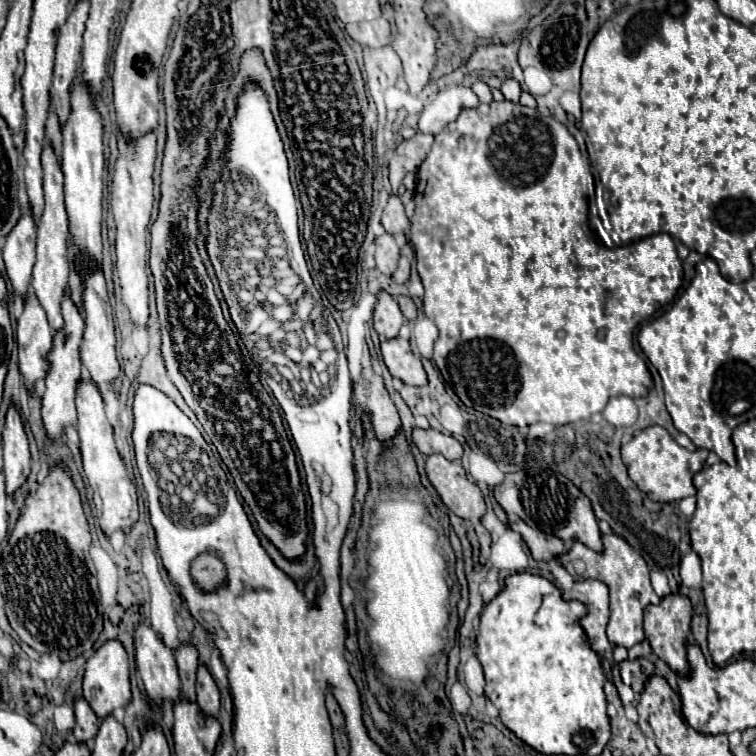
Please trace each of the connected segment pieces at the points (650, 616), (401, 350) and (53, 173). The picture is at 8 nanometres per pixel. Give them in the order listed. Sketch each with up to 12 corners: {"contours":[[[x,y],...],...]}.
{"contours":[[[669,594],[645,608],[653,654],[687,674],[691,602]],[[381,338],[381,354],[393,378],[427,384],[409,340]],[[43,146],[45,208],[37,222],[33,290],[53,330],[63,326],[69,216],[63,170]]]}

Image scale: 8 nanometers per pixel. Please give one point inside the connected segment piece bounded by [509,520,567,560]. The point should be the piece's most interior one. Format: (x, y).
(542, 546)

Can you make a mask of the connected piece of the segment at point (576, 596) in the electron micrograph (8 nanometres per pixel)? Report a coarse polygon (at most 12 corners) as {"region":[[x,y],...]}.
{"region":[[575,582],[563,598],[587,606],[583,630],[599,656],[613,648],[605,634],[609,620],[607,586]]}

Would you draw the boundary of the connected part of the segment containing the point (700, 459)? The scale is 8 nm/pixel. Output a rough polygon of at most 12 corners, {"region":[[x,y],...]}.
{"region":[[661,426],[623,444],[631,480],[655,502],[695,496],[709,451]]}

